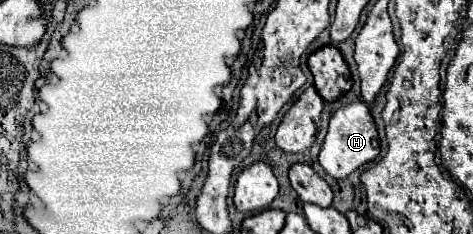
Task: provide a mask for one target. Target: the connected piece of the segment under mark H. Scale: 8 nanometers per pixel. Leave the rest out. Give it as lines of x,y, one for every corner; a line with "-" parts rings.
357,101
357,103
349,103
349,105
343,105
341,109
337,109
329,121
329,129
327,129
327,135
325,135
321,153
319,153
321,167
331,177
345,179
361,165
373,161
377,155
379,155
379,137
377,137
377,127
369,113
367,103

